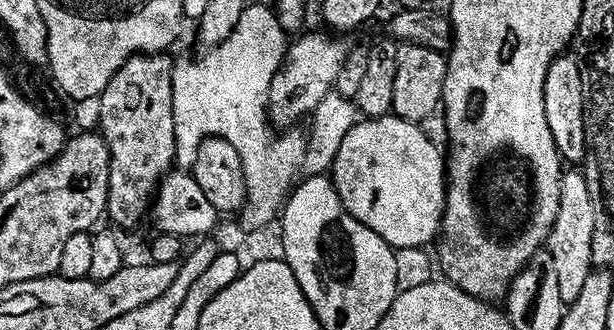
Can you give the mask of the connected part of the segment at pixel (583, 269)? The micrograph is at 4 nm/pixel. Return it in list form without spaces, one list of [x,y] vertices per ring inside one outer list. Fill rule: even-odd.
[[[579,170],[564,171],[559,213],[549,241],[549,252],[551,248],[549,259],[557,270],[557,287],[561,290],[564,305],[570,306],[577,302],[577,298],[581,298],[581,290],[585,290],[585,282],[593,275],[594,237],[593,202],[589,198],[586,175]]]

